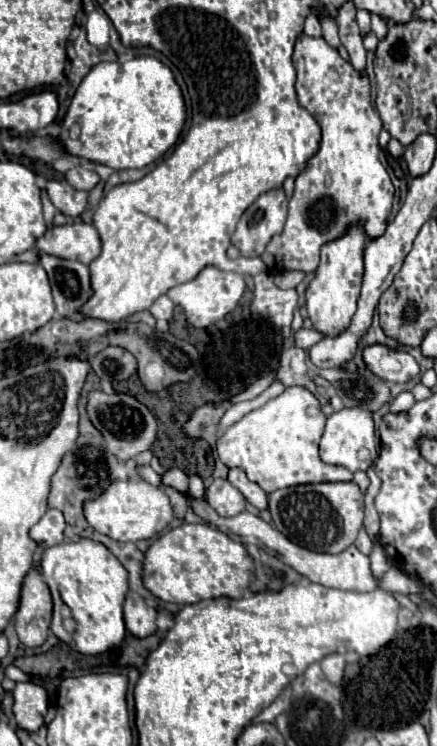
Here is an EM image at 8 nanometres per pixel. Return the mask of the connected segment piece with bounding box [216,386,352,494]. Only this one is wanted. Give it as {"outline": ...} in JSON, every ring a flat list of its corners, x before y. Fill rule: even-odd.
{"outline":[[302,386,286,388,280,396,234,422,216,442,218,456,228,468,246,470,248,478,266,494,298,484,348,482,352,480,352,472,342,466,328,466,318,456,318,442,324,432,324,422,326,416,322,414,320,402,312,392]]}

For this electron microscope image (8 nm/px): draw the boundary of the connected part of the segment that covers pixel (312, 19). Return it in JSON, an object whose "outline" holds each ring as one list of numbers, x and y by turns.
{"outline":[[308,14,306,22,304,22,304,32,306,32,308,36,314,36,314,38,320,38,320,36,322,36,320,20,318,20,314,14]]}

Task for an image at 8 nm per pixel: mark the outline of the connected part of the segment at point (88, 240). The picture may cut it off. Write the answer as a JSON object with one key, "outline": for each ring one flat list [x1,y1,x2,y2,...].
{"outline":[[86,222,52,226,36,242,36,248,44,254,90,264,100,256,100,236,96,228]]}

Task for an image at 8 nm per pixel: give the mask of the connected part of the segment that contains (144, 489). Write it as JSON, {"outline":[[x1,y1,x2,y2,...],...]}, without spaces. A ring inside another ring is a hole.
{"outline":[[144,480,112,482,98,500,90,500,84,504,84,514,86,514,88,524,96,532,106,534,106,536,120,540,120,542,126,542,126,540,138,542,144,538,154,538,174,518,168,496,160,488,156,488]]}

